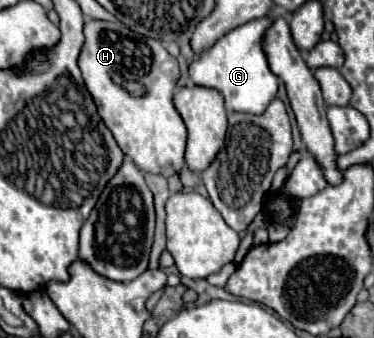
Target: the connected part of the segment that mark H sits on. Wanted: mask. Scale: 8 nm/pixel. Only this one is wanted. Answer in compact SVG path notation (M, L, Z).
M90 20L84 26L86 42L80 52L78 66L84 84L98 106L98 114L114 134L122 152L148 174L170 178L186 166L186 126L172 102L176 82L180 78L178 60L154 38L132 32L114 22Z

